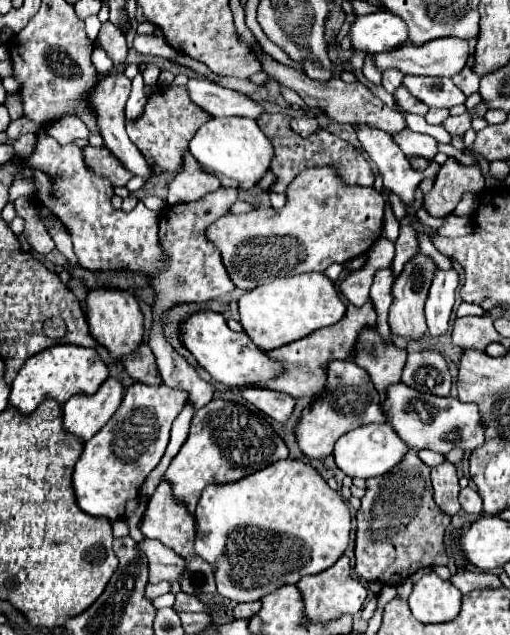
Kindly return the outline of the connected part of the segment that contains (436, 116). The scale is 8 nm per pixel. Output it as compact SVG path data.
M429 109L427 115L425 115L425 121L429 125L441 125L447 117L449 117L449 111L447 109Z

